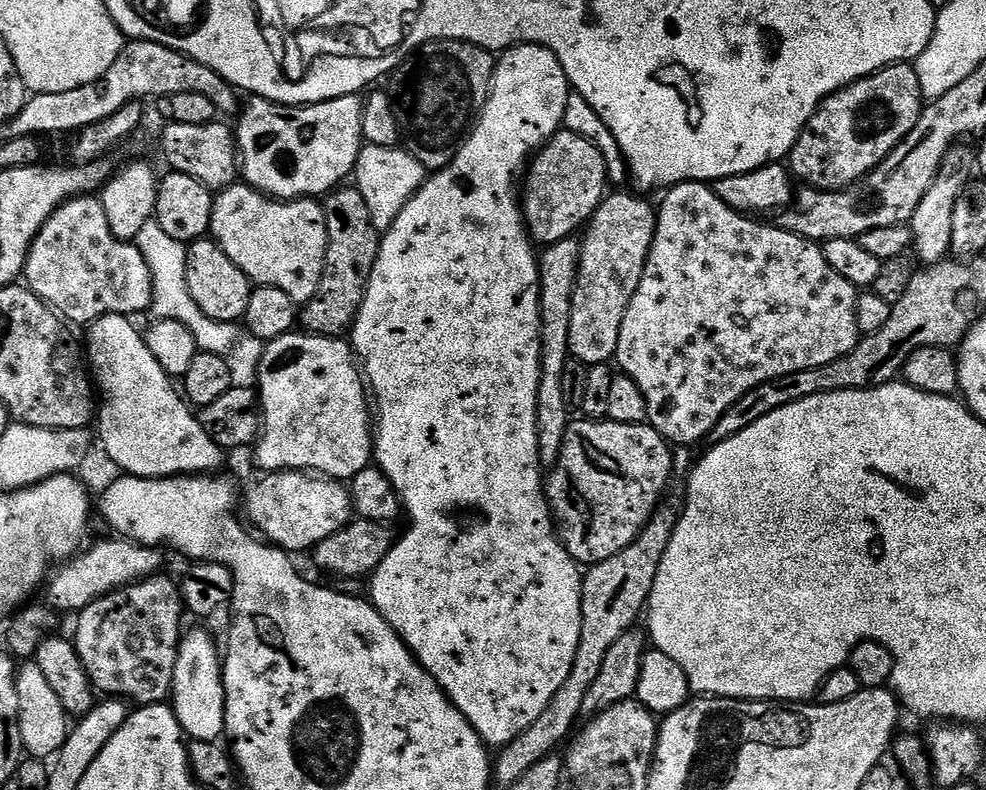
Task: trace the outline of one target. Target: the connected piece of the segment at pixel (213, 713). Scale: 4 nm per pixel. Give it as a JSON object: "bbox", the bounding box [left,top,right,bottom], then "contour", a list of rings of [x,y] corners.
{"bbox":[170,628,225,741],"contour":[[[200,628],[181,637],[178,658],[175,659],[174,682],[170,703],[179,726],[191,740],[219,741],[225,726],[225,688],[220,650]]]}

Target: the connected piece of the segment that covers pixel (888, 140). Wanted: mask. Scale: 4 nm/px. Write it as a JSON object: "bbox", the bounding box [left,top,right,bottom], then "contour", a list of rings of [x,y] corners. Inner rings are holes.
{"bbox":[790,63,926,192],"contour":[[[911,63],[889,64],[881,72],[848,84],[817,106],[790,153],[790,171],[801,185],[833,192],[872,172],[914,130],[926,101]]]}

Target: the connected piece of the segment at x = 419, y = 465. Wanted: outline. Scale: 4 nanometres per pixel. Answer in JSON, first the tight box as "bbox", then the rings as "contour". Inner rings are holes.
{"bbox":[350,44,584,746],"contour":[[[518,44],[515,48],[510,48],[499,53],[496,69],[492,75],[492,89],[488,95],[486,106],[480,111],[479,116],[476,117],[476,122],[473,124],[471,132],[465,136],[463,144],[461,144],[460,149],[456,152],[456,157],[454,157],[452,163],[449,164],[448,167],[443,168],[441,172],[431,173],[431,175],[425,179],[424,185],[417,190],[414,194],[414,198],[410,198],[410,202],[406,202],[406,206],[402,206],[402,214],[398,214],[398,218],[394,218],[394,226],[390,226],[390,230],[381,235],[378,258],[370,270],[370,278],[368,279],[364,297],[360,303],[360,309],[356,315],[356,321],[352,323],[350,329],[350,343],[353,353],[358,361],[359,367],[362,369],[363,379],[370,389],[370,396],[374,401],[375,411],[376,408],[380,411],[377,416],[376,413],[374,416],[374,460],[378,467],[390,478],[392,485],[396,487],[396,493],[400,499],[403,511],[406,513],[406,516],[408,512],[409,520],[408,529],[405,530],[404,537],[402,537],[401,540],[399,537],[399,539],[393,543],[392,548],[386,554],[386,558],[382,558],[382,562],[370,574],[370,579],[366,584],[366,596],[371,604],[382,614],[382,618],[386,618],[386,622],[391,628],[403,638],[404,644],[411,650],[416,661],[430,673],[434,678],[434,682],[438,682],[438,686],[448,695],[452,705],[467,718],[470,722],[470,726],[474,726],[474,730],[483,738],[485,744],[489,746],[503,746],[509,744],[514,738],[518,738],[518,734],[522,734],[522,730],[526,730],[526,726],[532,725],[533,722],[540,717],[542,710],[546,710],[550,698],[554,698],[554,694],[558,694],[562,682],[566,682],[566,674],[570,674],[570,666],[574,666],[574,654],[578,650],[578,638],[582,634],[582,586],[584,585],[582,568],[564,548],[564,544],[561,542],[557,533],[556,525],[552,518],[552,509],[548,506],[546,480],[542,475],[540,459],[538,458],[536,407],[538,406],[538,386],[540,385],[540,261],[538,259],[537,249],[534,247],[533,241],[528,235],[528,230],[524,222],[524,213],[522,211],[522,200],[518,195],[518,181],[521,179],[530,157],[539,152],[557,132],[561,131],[564,115],[566,114],[566,104],[569,93],[570,85],[566,74],[562,70],[562,62],[558,62],[558,58],[550,49],[544,48],[540,44]],[[455,508],[473,508],[474,511],[481,512],[481,514],[484,515],[484,520],[478,521],[473,528],[468,528],[465,532],[460,532],[459,522],[451,520],[451,518],[448,517],[448,512],[454,511]]]}

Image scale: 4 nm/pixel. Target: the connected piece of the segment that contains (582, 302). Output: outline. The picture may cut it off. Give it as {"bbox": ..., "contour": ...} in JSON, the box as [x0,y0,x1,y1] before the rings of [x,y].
{"bbox":[568,190,657,366],"contour":[[[624,190],[605,195],[604,201],[583,229],[580,240],[580,264],[576,267],[576,285],[570,306],[568,350],[571,359],[581,360],[589,366],[607,364],[615,357],[618,350],[618,334],[622,334],[622,318],[626,318],[630,298],[634,298],[634,290],[638,290],[638,282],[642,282],[642,270],[646,266],[646,258],[654,242],[657,209],[653,205],[651,208],[640,196],[631,196],[628,192],[620,191]]]}

